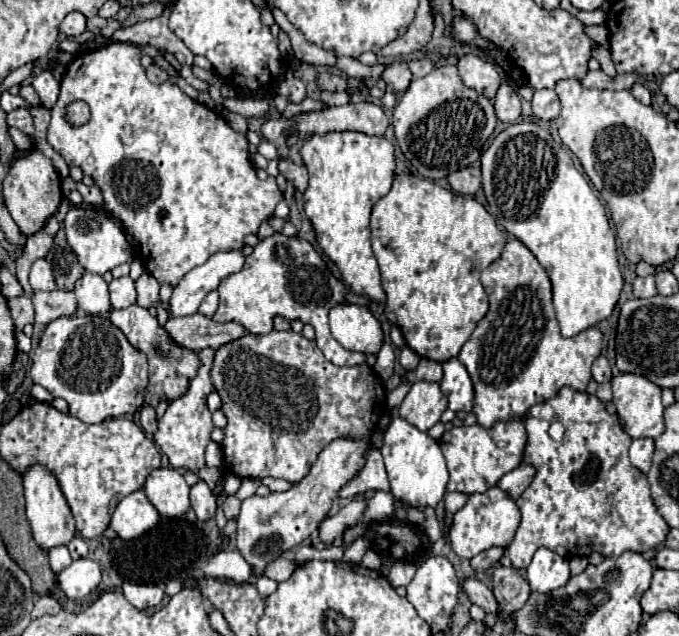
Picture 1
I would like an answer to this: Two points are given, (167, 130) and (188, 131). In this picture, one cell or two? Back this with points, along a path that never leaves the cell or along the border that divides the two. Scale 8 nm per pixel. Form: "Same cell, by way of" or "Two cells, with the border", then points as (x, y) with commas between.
Same cell, by way of (177, 131)

